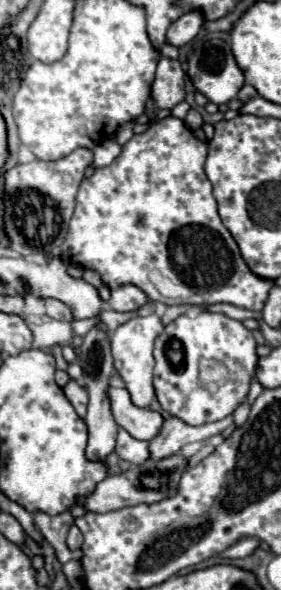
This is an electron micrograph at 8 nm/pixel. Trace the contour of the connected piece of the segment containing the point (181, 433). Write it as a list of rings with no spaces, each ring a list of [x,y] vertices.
[[[170,417],[164,421],[164,427],[160,431],[160,435],[156,439],[150,441],[148,451],[150,451],[150,459],[152,461],[160,461],[166,459],[170,455],[176,455],[184,445],[194,443],[194,441],[206,441],[218,433],[222,433],[226,427],[232,425],[232,417],[216,421],[216,423],[204,423],[200,427],[192,427],[186,425],[184,421]]]

